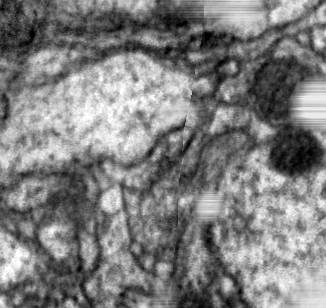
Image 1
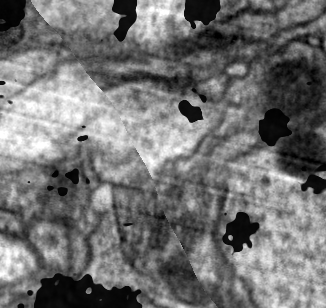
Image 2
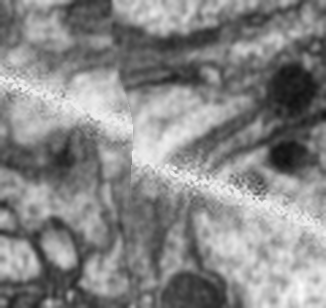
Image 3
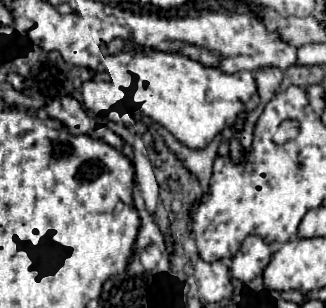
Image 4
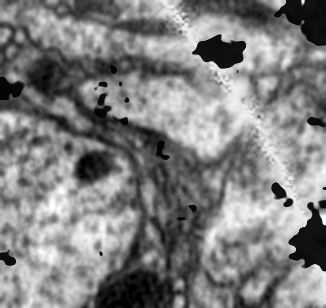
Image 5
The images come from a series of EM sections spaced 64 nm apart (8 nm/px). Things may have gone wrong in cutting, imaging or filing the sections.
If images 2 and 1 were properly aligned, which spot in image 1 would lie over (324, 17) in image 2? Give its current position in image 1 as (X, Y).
(314, 16)

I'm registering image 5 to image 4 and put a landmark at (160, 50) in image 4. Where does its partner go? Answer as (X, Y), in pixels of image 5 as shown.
(171, 71)

